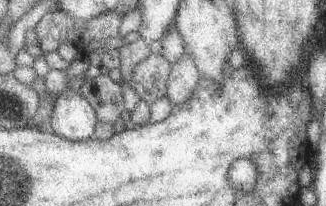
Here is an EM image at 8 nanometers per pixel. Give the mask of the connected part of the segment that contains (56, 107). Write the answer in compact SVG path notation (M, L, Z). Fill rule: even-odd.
M66 88L52 104L50 128L53 133L71 141L92 138L98 119L78 90Z

